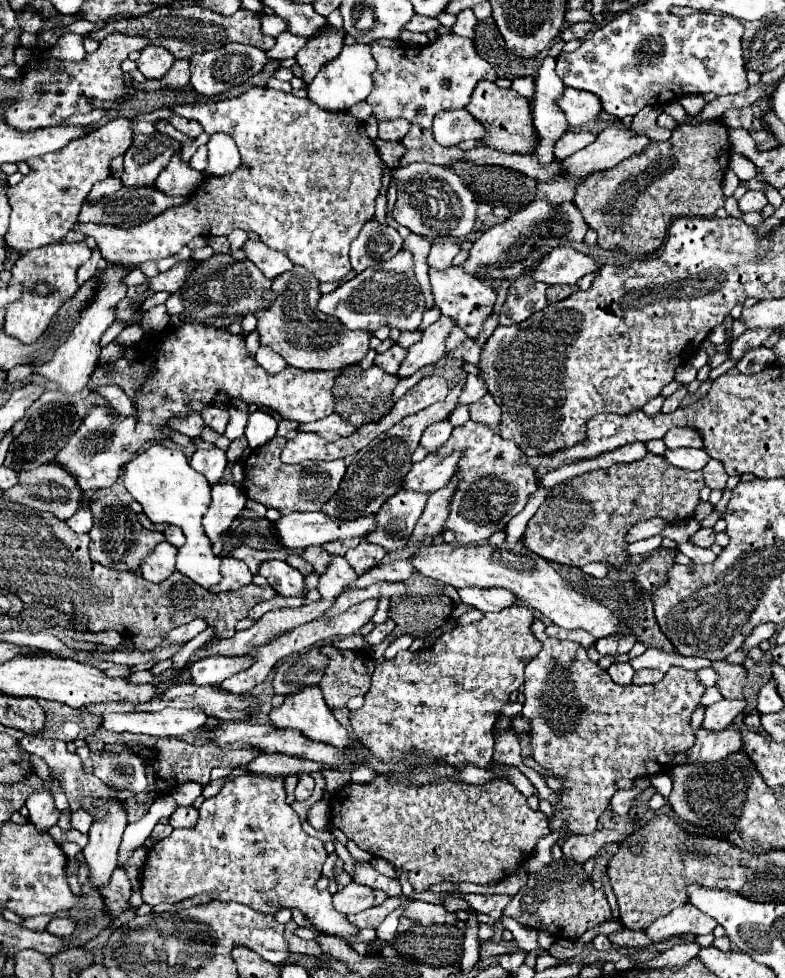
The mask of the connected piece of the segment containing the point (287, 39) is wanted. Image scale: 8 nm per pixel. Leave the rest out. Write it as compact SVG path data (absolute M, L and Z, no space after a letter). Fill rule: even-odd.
M284 32L276 38L276 46L272 50L268 50L268 58L270 60L280 60L280 58L294 58L298 54L300 48L304 48L304 38L294 36L290 32Z

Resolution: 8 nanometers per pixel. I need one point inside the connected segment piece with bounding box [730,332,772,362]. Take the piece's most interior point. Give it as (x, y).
(748, 340)

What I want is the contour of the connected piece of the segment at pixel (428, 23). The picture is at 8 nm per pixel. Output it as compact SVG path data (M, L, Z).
M412 16L412 20L404 26L404 30L408 30L408 32L434 32L438 26L440 26L440 24L438 24L436 18Z

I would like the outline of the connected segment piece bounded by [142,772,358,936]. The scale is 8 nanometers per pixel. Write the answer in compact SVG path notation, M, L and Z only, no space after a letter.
M242 774L242 776L236 776L232 780L226 780L222 784L222 790L212 796L210 800L204 800L204 804L200 806L200 820L196 824L196 828L192 830L172 830L170 836L166 836L164 840L160 840L152 852L148 854L148 860L144 864L144 880L142 880L142 900L144 904L150 904L150 906L156 906L160 902L168 902L168 904L178 904L182 900L188 900L188 898L194 898L198 894L210 894L212 900L218 900L218 902L238 902L238 904L246 904L250 906L252 910L260 912L260 914L276 914L280 908L288 908L288 910L302 910L304 918L310 920L310 924L314 928L320 928L322 932L330 932L330 934L340 934L340 936L356 936L358 934L358 928L350 926L346 916L340 916L340 912L336 912L332 908L332 894L328 890L318 890L316 888L316 882L318 878L322 876L322 864L326 862L326 850L324 850L324 842L318 840L318 838L312 838L308 836L302 826L300 826L300 818L298 814L294 812L294 808L286 802L286 792L284 792L284 778L278 778L278 780L272 780L268 778L266 774Z

